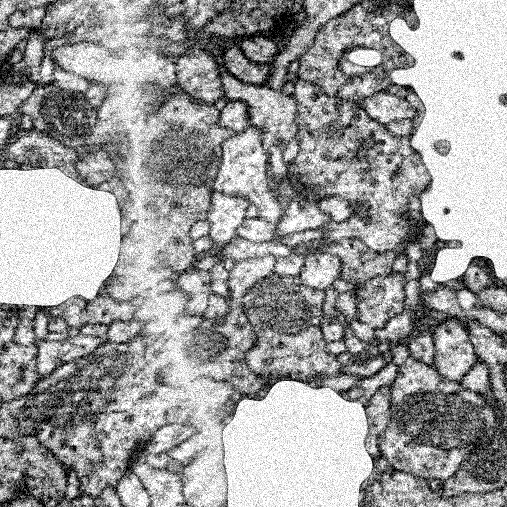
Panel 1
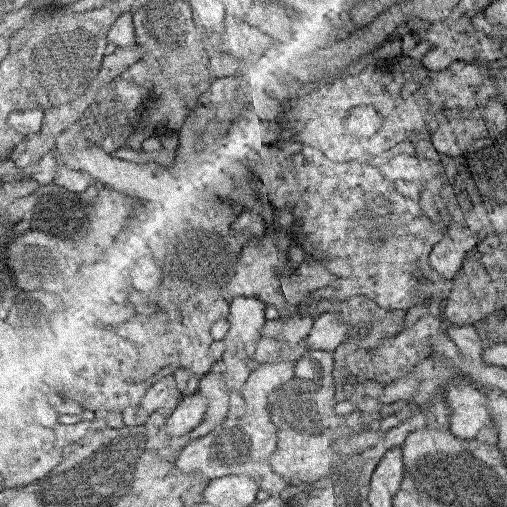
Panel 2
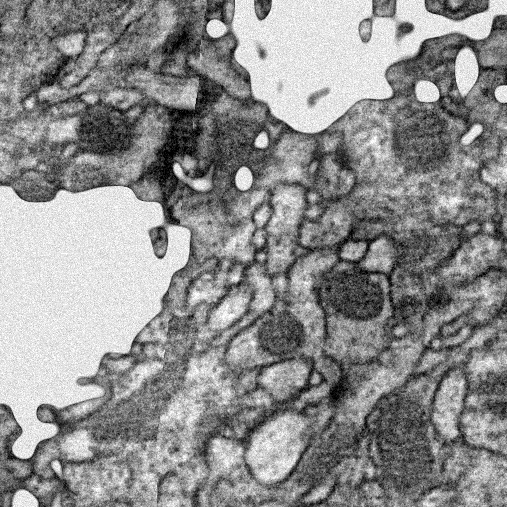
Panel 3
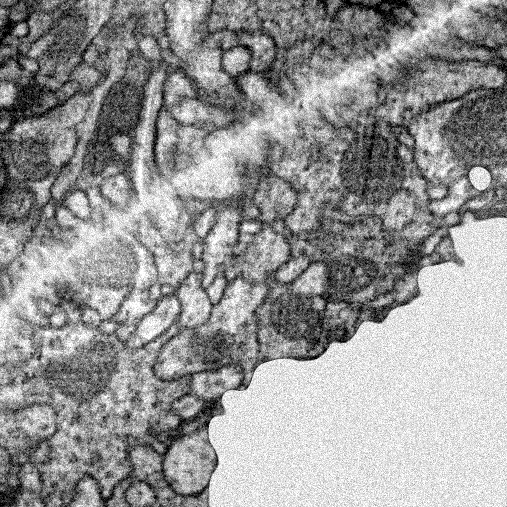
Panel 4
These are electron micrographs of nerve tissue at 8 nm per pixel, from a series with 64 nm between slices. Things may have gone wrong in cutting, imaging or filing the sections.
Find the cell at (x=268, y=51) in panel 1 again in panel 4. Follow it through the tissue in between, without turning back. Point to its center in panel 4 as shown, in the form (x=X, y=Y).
(x=236, y=60)

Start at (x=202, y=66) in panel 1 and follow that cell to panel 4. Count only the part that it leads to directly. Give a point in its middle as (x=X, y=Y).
(x=178, y=87)

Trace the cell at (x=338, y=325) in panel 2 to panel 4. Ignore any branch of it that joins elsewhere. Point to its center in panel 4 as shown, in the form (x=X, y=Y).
(x=312, y=284)

